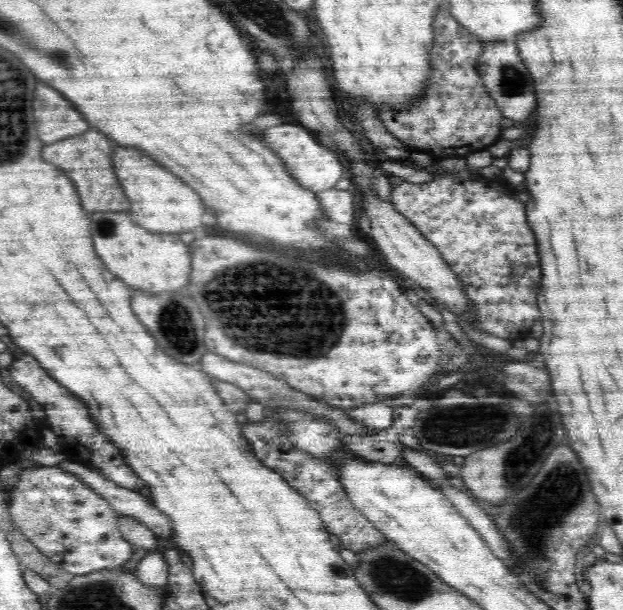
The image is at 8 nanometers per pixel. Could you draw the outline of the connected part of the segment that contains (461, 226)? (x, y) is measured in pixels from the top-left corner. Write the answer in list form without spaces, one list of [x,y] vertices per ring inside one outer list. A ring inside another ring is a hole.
[[[451,172],[442,173],[441,175],[436,175],[429,182],[414,184],[403,181],[398,186],[391,187],[391,197],[392,202],[396,210],[400,211],[406,215],[415,227],[420,231],[426,239],[428,239],[436,248],[444,259],[445,264],[448,264],[449,268],[452,269],[453,274],[455,274],[457,280],[460,280],[461,284],[464,285],[464,294],[467,298],[467,306],[469,309],[469,316],[471,316],[471,324],[476,325],[476,328],[482,330],[483,332],[489,332],[498,338],[505,338],[509,341],[515,341],[520,338],[526,338],[532,324],[541,318],[541,312],[539,311],[537,300],[538,288],[541,282],[541,268],[540,268],[540,255],[538,255],[536,248],[536,237],[533,235],[532,228],[526,220],[525,204],[518,201],[516,197],[516,192],[514,190],[508,190],[507,184],[486,184],[486,182],[479,182],[476,180],[475,176],[470,176],[464,172]]]

